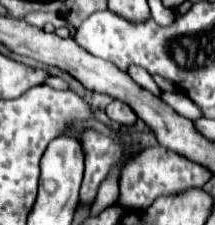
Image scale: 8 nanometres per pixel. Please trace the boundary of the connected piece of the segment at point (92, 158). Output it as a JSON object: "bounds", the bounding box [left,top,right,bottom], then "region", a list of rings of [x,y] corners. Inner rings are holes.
{"bounds":[80,130,122,204],"region":[[[84,130],[80,142],[86,154],[86,176],[84,186],[80,188],[80,200],[92,204],[100,182],[108,176],[112,164],[122,158],[122,144],[114,144],[112,138],[96,130]]]}

